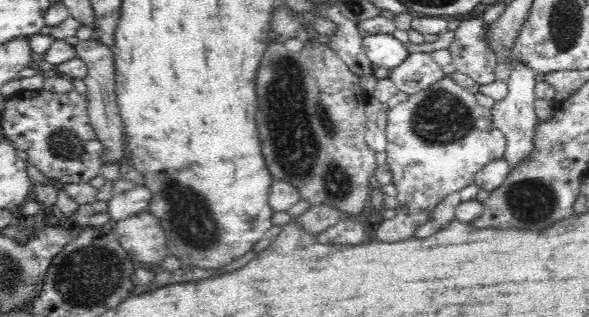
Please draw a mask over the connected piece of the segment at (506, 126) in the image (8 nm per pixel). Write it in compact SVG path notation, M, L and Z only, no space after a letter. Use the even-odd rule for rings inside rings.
M517 62L513 66L510 78L508 80L508 93L507 96L496 102L492 106L492 119L495 126L503 131L506 138L506 149L504 150L504 161L509 165L509 168L519 166L521 162L527 160L527 156L535 150L533 142L535 142L535 124L537 124L537 114L535 113L535 94L533 89L537 80L535 80L536 72Z

